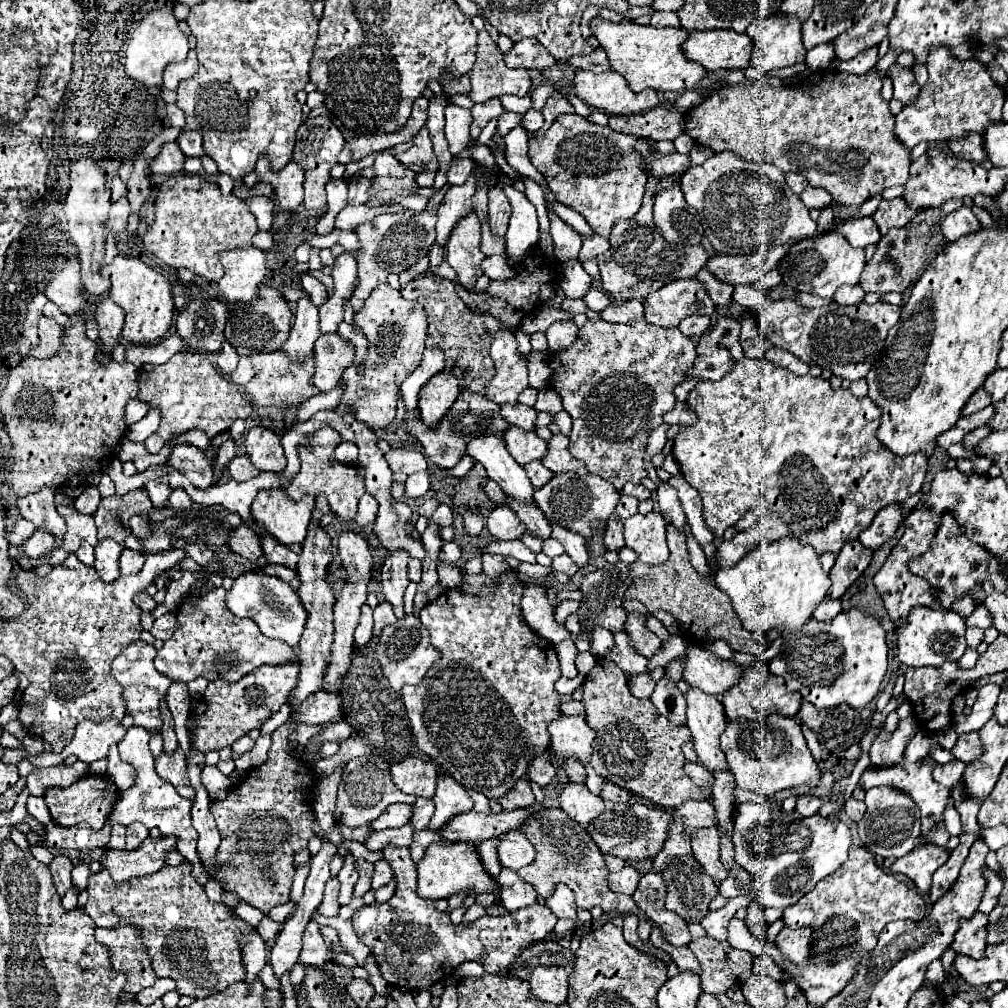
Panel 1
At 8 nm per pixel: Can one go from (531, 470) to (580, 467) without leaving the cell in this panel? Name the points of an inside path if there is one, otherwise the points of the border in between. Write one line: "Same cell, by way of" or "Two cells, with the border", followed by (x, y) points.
Two cells, with the border (542, 459), (542, 462), (545, 463), (546, 468), (549, 468), (552, 472), (554, 472), (555, 475)

